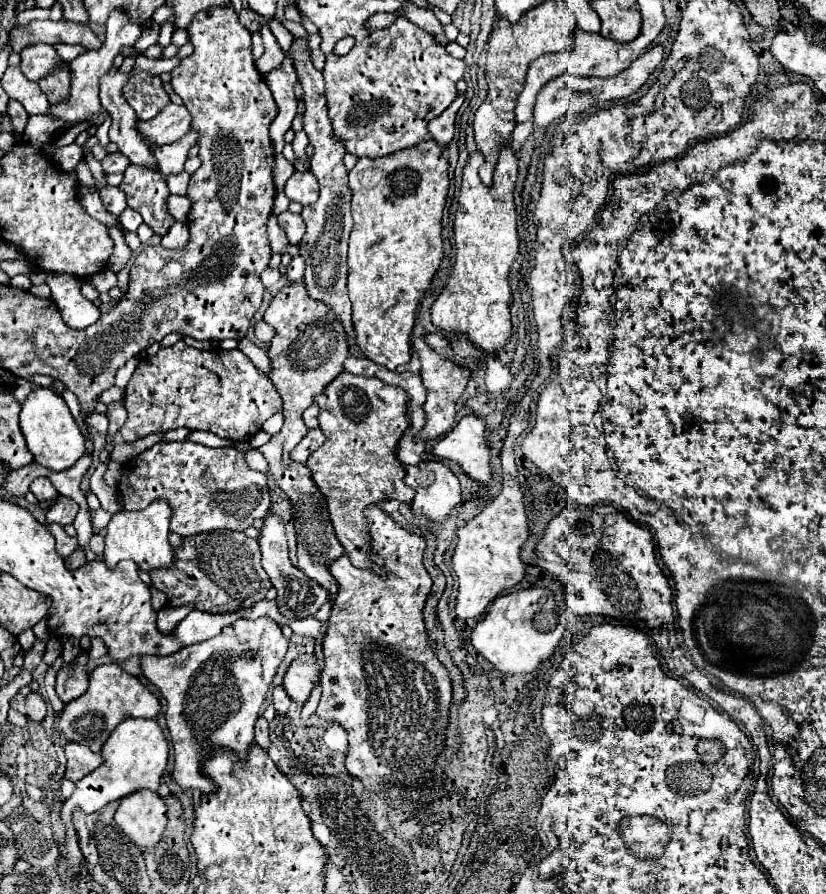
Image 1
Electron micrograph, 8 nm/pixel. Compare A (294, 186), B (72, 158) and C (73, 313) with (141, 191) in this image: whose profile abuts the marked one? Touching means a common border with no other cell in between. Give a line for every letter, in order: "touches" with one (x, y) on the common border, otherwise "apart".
A: apart
B: apart
C: apart

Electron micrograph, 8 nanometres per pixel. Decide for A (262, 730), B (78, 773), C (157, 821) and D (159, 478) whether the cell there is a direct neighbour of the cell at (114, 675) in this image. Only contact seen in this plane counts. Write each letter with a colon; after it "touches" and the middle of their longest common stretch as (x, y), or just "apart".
A: apart
B: touches (85, 745)
C: apart
D: apart

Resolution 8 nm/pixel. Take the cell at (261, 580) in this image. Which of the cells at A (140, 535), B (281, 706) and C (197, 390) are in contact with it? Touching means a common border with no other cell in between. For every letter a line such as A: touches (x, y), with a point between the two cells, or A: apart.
A: touches (166, 567)
B: apart
C: apart

